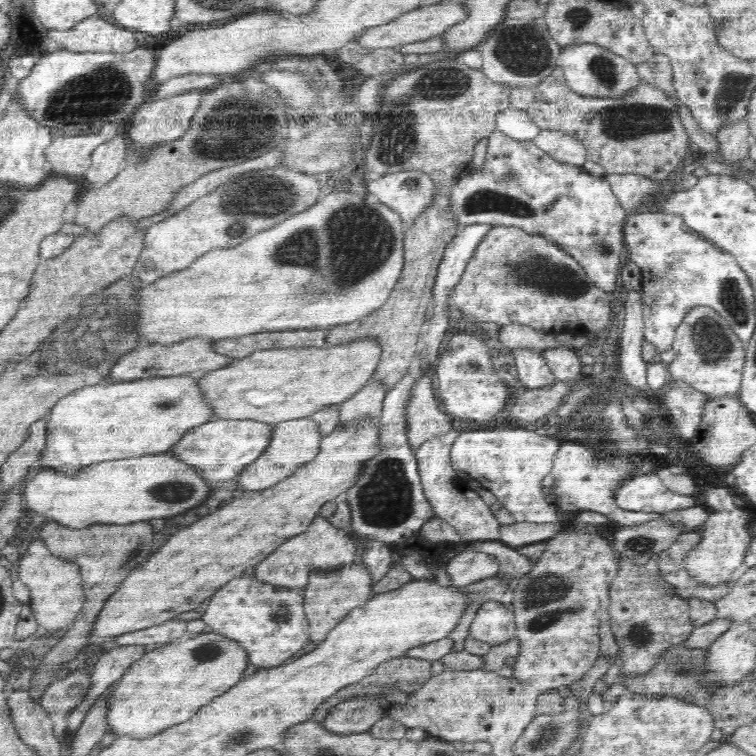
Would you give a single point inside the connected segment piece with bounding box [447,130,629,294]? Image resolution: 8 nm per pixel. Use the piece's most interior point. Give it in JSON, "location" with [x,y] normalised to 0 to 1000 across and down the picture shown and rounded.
{"location":[688,245]}

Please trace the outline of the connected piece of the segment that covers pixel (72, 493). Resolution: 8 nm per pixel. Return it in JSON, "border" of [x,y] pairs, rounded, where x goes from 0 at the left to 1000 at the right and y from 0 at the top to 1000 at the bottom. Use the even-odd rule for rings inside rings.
{"border":[[[204,599],[169,608],[147,608],[107,619],[103,630],[82,630],[71,622],[48,619],[48,627],[30,646],[34,672],[87,698],[106,701],[119,693],[155,693],[197,689],[201,685],[241,683],[262,669],[280,644],[263,626],[231,603]]]}

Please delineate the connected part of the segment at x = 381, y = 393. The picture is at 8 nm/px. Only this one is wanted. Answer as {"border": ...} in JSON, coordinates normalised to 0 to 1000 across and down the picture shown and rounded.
{"border":[[[487,505],[472,516],[460,529],[450,533],[448,558],[481,556],[481,553],[501,553],[504,540],[513,516],[503,507]]]}

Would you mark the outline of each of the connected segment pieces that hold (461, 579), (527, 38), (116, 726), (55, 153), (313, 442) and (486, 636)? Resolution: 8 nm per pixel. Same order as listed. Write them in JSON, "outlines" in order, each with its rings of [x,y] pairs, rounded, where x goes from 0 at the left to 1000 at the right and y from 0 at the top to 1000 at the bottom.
{"outlines":[[[[614,728],[593,741],[590,755],[598,766],[598,774],[608,779],[657,762],[660,746],[656,737],[643,730]]],[[[668,22],[653,36],[643,56],[635,57],[628,63],[639,77],[636,94],[648,106],[676,116],[706,116],[730,98],[745,61],[735,57],[726,40],[720,37],[714,40],[701,28],[692,30]]],[[[274,832],[263,840],[249,840],[225,853],[190,865],[185,873],[177,874],[147,907],[147,919],[142,926],[143,954],[142,966],[147,966],[148,974],[175,974],[180,976],[196,976],[209,968],[214,968],[233,958],[239,958],[254,951],[265,937],[278,931],[287,921],[307,910],[312,903],[333,886],[328,864],[298,841]]],[[[140,169],[130,176],[71,183],[60,198],[62,213],[69,217],[69,231],[87,235],[111,233],[120,222],[122,202],[146,185],[147,173],[148,171]]],[[[411,550],[365,560],[353,594],[336,611],[327,614],[327,618],[316,627],[316,648],[320,651],[348,649],[386,630],[394,618],[411,610],[423,598],[426,579],[421,560]]],[[[647,794],[631,808],[620,831],[630,848],[661,853],[681,844],[681,816],[669,798]]]]}

